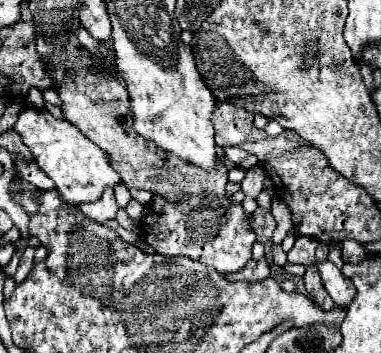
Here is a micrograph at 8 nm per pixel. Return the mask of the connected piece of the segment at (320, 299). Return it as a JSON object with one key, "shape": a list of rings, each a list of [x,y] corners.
{"shape":[[[309,266],[307,272],[305,272],[305,290],[307,290],[307,296],[323,310],[331,310],[335,306],[335,302],[327,296],[323,284],[321,284],[321,278],[317,276],[317,268]]]}

